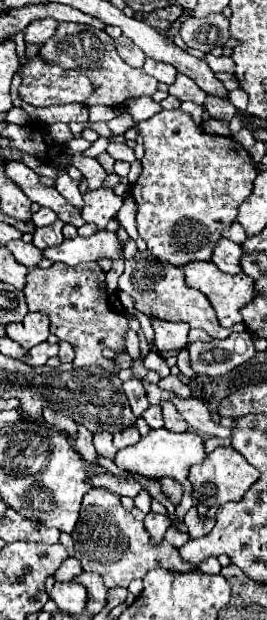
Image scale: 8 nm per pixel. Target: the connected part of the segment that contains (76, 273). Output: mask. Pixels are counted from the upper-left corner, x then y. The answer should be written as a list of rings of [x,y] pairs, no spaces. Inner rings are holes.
[[[98,262],[78,264],[74,268],[64,264],[52,264],[46,270],[34,268],[26,276],[24,296],[28,310],[48,314],[52,322],[50,332],[74,346],[74,366],[98,366],[108,372],[118,372],[114,360],[106,360],[102,350],[112,348],[116,354],[120,354],[124,348],[124,332],[128,328],[128,320],[122,314],[110,310],[104,278],[106,276]]]

